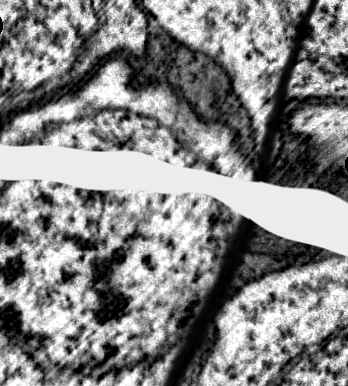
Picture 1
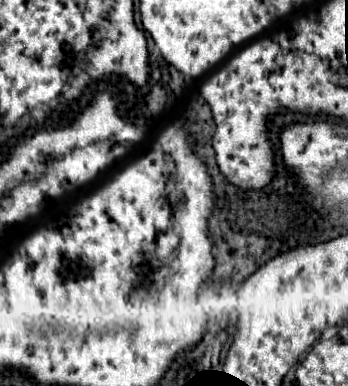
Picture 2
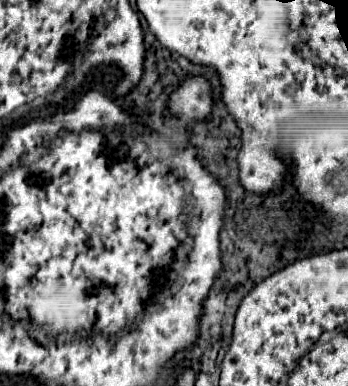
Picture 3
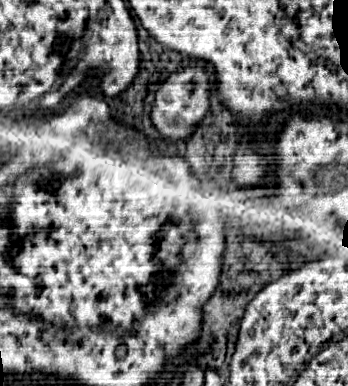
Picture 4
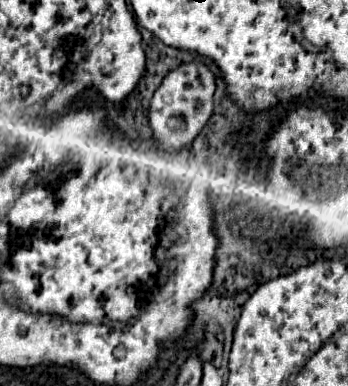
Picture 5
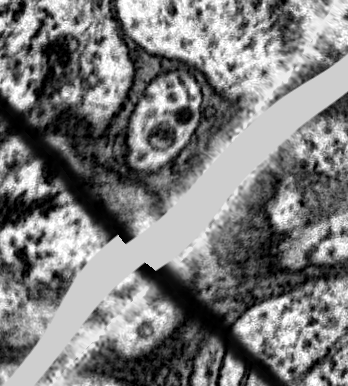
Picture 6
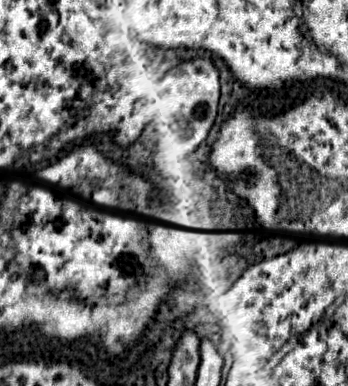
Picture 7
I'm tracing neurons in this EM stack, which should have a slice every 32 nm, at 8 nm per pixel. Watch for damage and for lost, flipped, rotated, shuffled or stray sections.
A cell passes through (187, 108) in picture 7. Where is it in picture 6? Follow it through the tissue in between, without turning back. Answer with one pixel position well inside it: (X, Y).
(169, 112)

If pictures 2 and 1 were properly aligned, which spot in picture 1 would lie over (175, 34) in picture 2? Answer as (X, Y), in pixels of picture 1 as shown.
(185, 10)

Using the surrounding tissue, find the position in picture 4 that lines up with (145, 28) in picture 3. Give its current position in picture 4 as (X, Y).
(136, 25)

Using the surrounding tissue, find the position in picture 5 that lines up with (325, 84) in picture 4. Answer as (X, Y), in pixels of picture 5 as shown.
(326, 85)

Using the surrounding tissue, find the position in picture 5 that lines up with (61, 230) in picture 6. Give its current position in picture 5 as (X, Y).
(72, 257)

